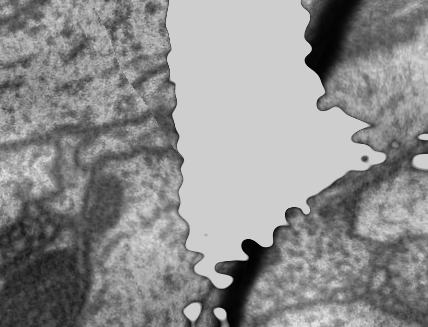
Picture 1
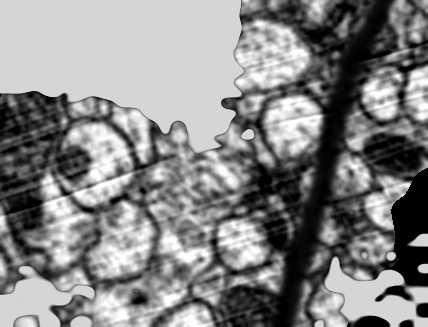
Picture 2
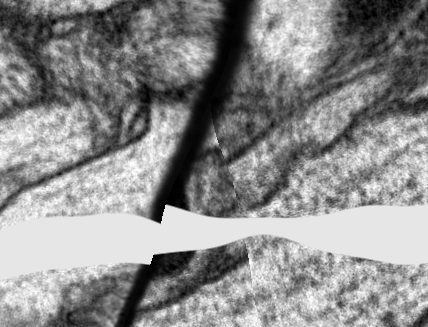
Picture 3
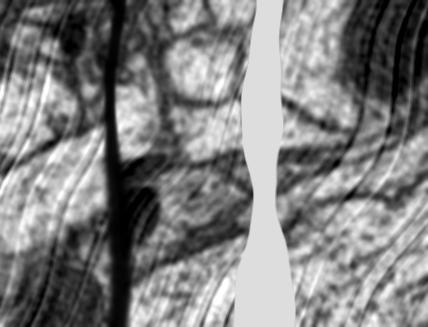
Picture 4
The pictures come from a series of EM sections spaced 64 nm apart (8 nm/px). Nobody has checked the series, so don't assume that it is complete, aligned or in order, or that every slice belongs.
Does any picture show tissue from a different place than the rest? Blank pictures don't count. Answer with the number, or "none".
2

